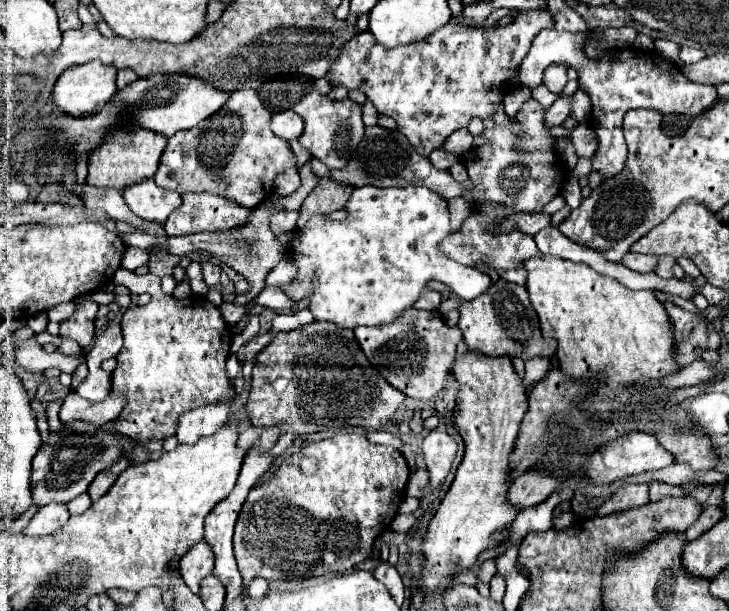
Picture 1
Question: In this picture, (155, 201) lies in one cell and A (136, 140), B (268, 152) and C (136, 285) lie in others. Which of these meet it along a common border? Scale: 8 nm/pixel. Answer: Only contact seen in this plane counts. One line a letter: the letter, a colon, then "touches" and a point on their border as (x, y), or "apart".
A: touches (137, 183)
B: touches (166, 187)
C: apart

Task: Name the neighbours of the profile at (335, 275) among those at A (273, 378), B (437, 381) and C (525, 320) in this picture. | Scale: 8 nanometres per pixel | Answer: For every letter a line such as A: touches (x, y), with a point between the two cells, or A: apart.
A: touches (334, 323)
B: touches (384, 323)
C: touches (478, 295)

